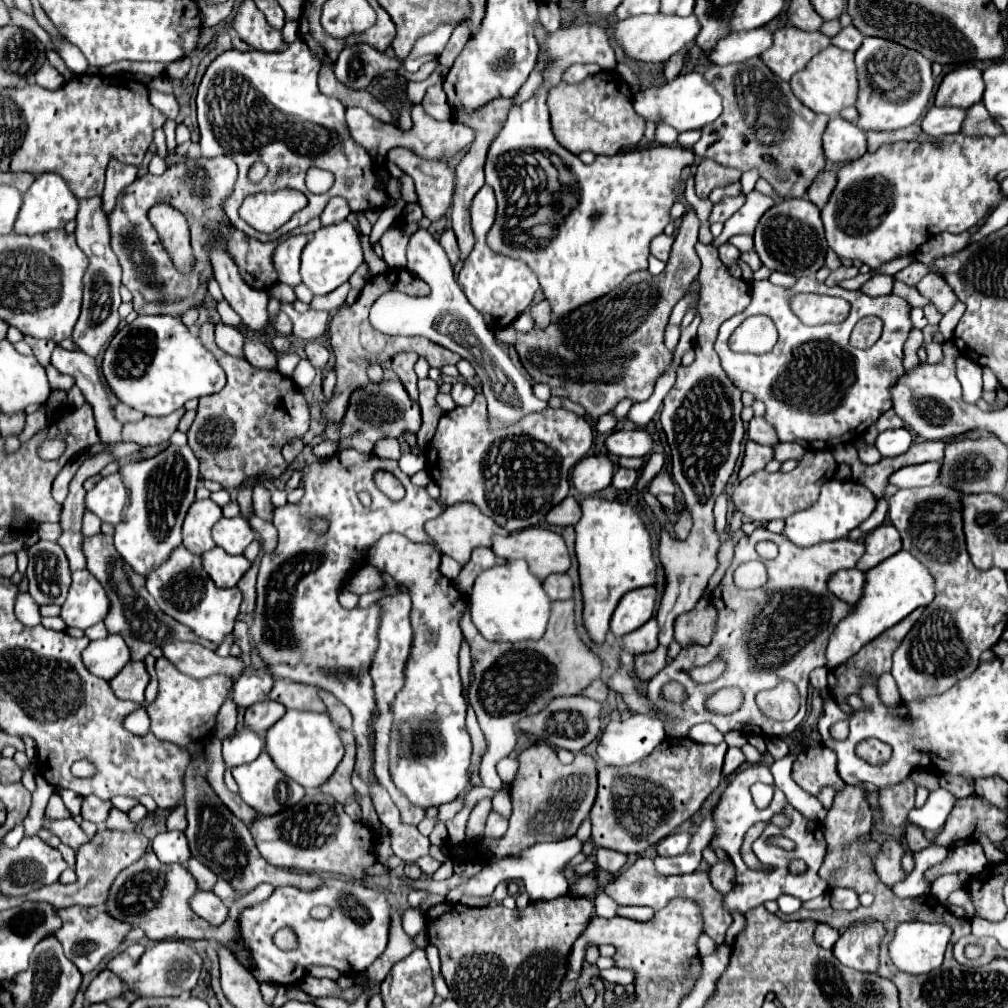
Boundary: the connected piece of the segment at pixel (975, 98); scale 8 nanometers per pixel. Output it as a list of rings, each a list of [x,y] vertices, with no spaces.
[[[956,68],[944,76],[934,96],[936,106],[956,106],[968,110],[982,100],[984,80],[978,68]]]

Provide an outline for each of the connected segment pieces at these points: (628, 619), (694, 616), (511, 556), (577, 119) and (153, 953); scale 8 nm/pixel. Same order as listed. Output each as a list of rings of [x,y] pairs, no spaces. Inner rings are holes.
[[[654,586],[638,588],[638,590],[624,594],[612,614],[610,632],[616,638],[622,638],[622,636],[630,634],[632,630],[638,630],[652,618],[654,606],[656,606]]]
[[[702,598],[702,602],[698,602],[694,610],[690,610],[688,614],[680,614],[680,618],[676,618],[674,640],[680,646],[686,646],[690,640],[710,644],[714,624],[716,624],[716,608],[710,604],[708,598]]]
[[[528,528],[508,536],[496,536],[492,540],[492,550],[506,560],[526,560],[532,574],[538,574],[540,580],[570,568],[568,548],[562,536],[544,528]]]
[[[600,70],[592,78],[566,84],[560,82],[548,94],[548,108],[550,108],[550,126],[554,138],[572,154],[580,154],[590,150],[594,154],[618,154],[622,148],[636,146],[644,134],[640,134],[640,118],[632,108],[632,90],[628,82],[612,70]]]
[[[164,940],[156,942],[152,948],[146,948],[144,954],[136,962],[128,962],[126,952],[114,956],[108,962],[108,970],[112,970],[122,982],[128,984],[128,990],[142,998],[160,998],[160,996],[180,996],[182,992],[190,992],[202,968],[202,958],[180,940]]]

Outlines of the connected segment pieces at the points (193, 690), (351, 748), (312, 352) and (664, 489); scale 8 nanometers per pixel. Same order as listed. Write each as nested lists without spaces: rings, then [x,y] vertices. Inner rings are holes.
[[[166,658],[156,660],[156,674],[160,682],[160,692],[158,692],[158,698],[146,706],[148,716],[152,720],[152,726],[150,726],[152,734],[160,740],[174,742],[182,748],[210,734],[216,724],[216,714],[232,688],[232,680],[222,674],[196,680],[196,678],[190,678],[178,672]]]
[[[340,730],[340,740],[346,744],[346,754],[344,754],[340,766],[336,768],[336,772],[328,778],[326,784],[320,786],[320,790],[344,804],[344,800],[354,794],[354,788],[350,784],[350,776],[352,776],[352,770],[354,770],[356,742],[354,742],[354,734],[350,730]]]
[[[306,342],[304,346],[304,352],[306,352],[306,358],[310,360],[310,364],[316,368],[316,370],[322,370],[330,358],[330,352],[328,348],[322,344],[322,342]]]
[[[660,472],[654,480],[652,480],[652,484],[650,484],[650,488],[648,488],[654,496],[658,496],[658,494],[676,494],[676,486],[674,486],[674,482],[672,482],[672,478],[666,474],[666,472]]]

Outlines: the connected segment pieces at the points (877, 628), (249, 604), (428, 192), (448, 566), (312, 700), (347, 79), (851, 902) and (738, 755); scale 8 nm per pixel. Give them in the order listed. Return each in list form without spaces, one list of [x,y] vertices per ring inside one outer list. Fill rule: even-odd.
[[[900,550],[892,558],[880,562],[878,566],[866,572],[864,598],[860,598],[852,614],[848,614],[848,618],[844,618],[840,626],[836,626],[836,630],[832,632],[832,638],[828,640],[828,648],[826,648],[828,668],[840,666],[850,656],[854,656],[862,646],[866,646],[876,636],[880,636],[884,630],[898,624],[916,608],[928,606],[932,600],[934,600],[934,578],[928,572],[928,568],[920,560],[916,560],[912,554],[908,554],[906,550]]]
[[[254,562],[250,566],[250,570],[244,574],[244,578],[238,582],[238,586],[244,594],[244,600],[242,600],[242,606],[240,606],[242,612],[252,612],[254,610],[254,604],[256,604],[256,576],[258,576],[258,564]]]
[[[404,147],[392,148],[388,152],[388,160],[396,162],[402,172],[414,178],[420,198],[418,204],[430,222],[442,218],[450,210],[454,194],[454,168],[448,162],[422,160]]]
[[[448,556],[442,558],[442,562],[440,562],[440,574],[444,574],[450,580],[456,580],[458,574],[460,574],[460,570],[462,570],[462,566],[456,560],[452,560]]]
[[[284,678],[274,680],[274,688],[268,694],[270,700],[276,700],[284,704],[288,710],[310,710],[310,712],[326,712],[326,706],[322,704],[318,696],[318,688],[298,682],[288,682]]]
[[[368,44],[346,46],[336,60],[334,74],[340,84],[350,90],[364,90],[374,76],[386,70],[398,70],[400,62],[374,50]]]
[[[838,888],[832,890],[830,894],[830,906],[834,910],[856,910],[858,904],[858,894],[852,888]]]
[[[728,748],[726,760],[724,760],[724,776],[730,776],[734,770],[738,770],[746,762],[740,748]]]

